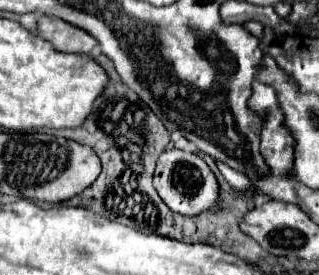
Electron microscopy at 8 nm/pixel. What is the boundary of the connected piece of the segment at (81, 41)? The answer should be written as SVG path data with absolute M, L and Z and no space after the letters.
M41 16L39 18L39 36L49 40L59 52L71 54L91 54L97 40L85 30L57 18L57 16Z

